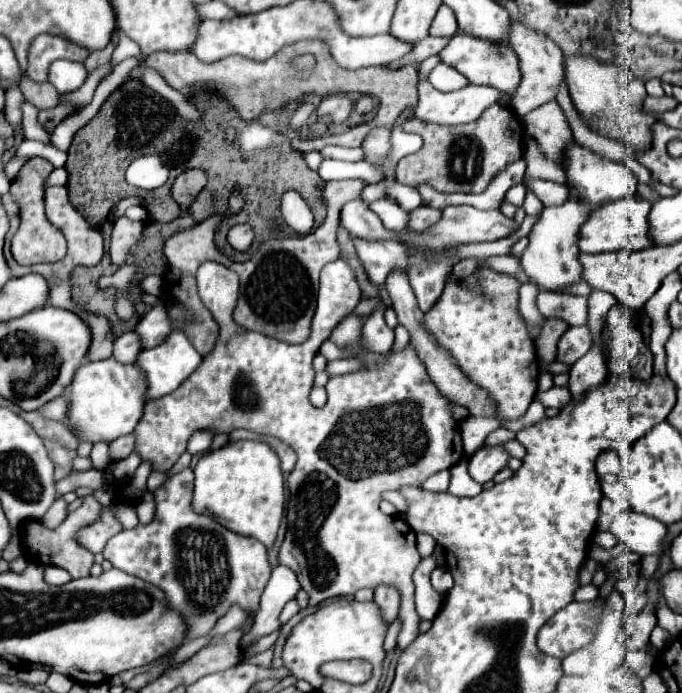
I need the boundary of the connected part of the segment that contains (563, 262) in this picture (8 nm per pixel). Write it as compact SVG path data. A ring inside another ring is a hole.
M567 199L561 205L555 207L545 207L541 213L539 223L533 227L533 231L529 233L529 247L525 249L525 253L519 257L525 273L541 287L541 289L549 289L549 291L557 291L563 289L567 285L573 285L577 281L581 281L581 263L577 261L579 257L579 247L577 247L577 239L579 239L579 229L581 225L589 219L589 215L599 209L601 205L593 205L593 203L583 203L583 201L575 201L575 199Z

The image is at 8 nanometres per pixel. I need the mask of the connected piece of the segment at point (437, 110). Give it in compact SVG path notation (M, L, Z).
M427 79L419 81L417 117L441 125L461 125L475 121L487 107L501 99L501 91L493 87L467 85L465 89L441 93Z

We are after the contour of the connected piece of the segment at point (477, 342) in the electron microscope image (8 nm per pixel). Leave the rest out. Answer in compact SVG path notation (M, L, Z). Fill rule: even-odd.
M481 269L479 273L483 277L481 291L473 293L459 281L449 283L435 307L425 315L425 327L451 351L465 375L489 391L497 405L497 419L517 419L535 399L539 377L535 345L517 309L521 283L491 269Z

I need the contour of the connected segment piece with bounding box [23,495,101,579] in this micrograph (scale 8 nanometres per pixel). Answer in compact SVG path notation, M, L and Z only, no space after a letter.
M87 495L83 497L83 505L71 513L55 531L49 531L45 529L43 525L31 525L29 529L23 531L23 545L25 545L25 555L31 559L31 561L37 561L37 563L45 563L45 565L55 565L55 567L61 567L65 571L69 571L69 575L73 579L79 579L79 577L87 577L89 575L89 569L93 565L93 553L89 553L85 547L77 545L75 541L75 533L77 529L93 523L97 517L99 517L99 511L101 511L101 503L93 497L93 495Z

